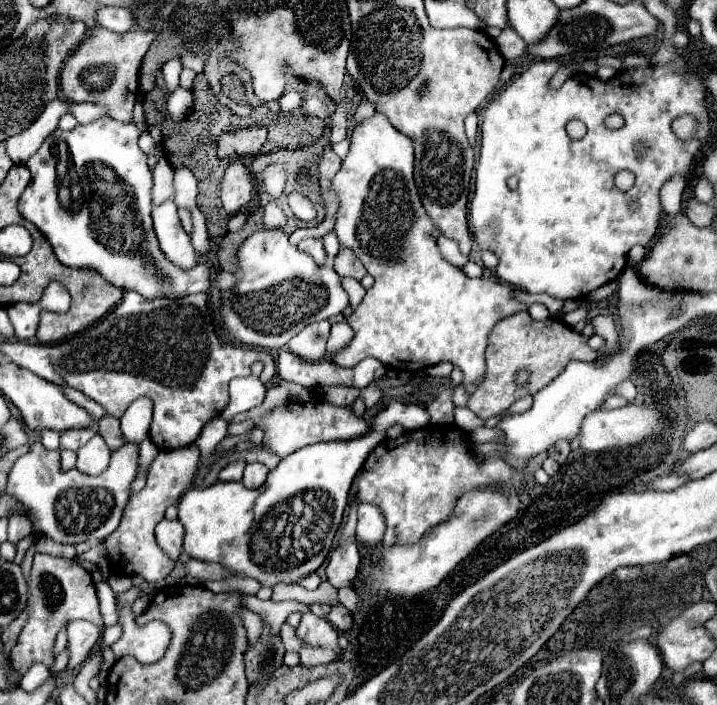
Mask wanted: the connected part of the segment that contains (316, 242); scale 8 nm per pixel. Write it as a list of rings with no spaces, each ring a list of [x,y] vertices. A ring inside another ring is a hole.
[[[304,239],[304,241],[300,241],[298,249],[304,251],[304,253],[308,253],[308,255],[312,255],[316,263],[320,263],[320,265],[326,263],[326,251],[324,251],[320,239]]]

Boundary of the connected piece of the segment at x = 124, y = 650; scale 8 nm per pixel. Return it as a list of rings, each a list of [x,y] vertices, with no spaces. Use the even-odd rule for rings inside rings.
[[[120,607],[120,623],[124,627],[124,635],[120,641],[116,641],[110,649],[116,655],[116,659],[124,655],[136,657],[140,663],[150,663],[154,659],[160,659],[162,653],[168,649],[170,633],[158,633],[158,635],[142,635],[138,633],[138,625],[134,623],[134,615],[130,607]]]

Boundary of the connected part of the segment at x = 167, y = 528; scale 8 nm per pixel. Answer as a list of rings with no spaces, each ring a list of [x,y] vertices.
[[[162,519],[156,525],[156,539],[158,545],[170,555],[174,563],[178,563],[178,557],[182,553],[182,541],[184,541],[184,527],[180,525],[180,519]]]

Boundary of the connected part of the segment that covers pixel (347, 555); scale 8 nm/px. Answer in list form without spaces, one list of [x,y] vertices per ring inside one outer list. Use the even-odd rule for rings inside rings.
[[[350,541],[342,547],[336,547],[330,553],[330,559],[328,559],[328,565],[326,565],[328,583],[334,589],[352,587],[352,583],[358,575],[358,567],[360,567],[360,553],[358,553],[356,541]]]

